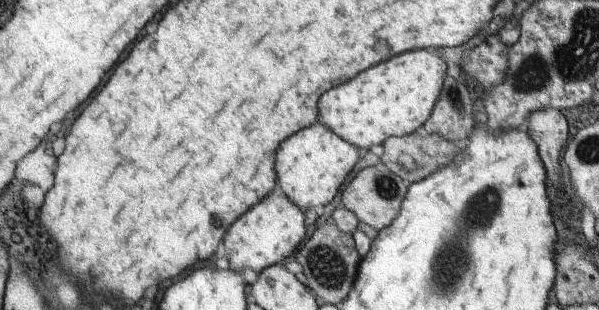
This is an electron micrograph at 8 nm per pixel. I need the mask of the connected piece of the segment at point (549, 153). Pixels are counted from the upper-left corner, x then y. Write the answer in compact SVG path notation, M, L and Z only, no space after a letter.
M546 107L535 110L526 120L525 130L536 143L539 157L548 170L551 183L559 183L560 150L568 140L568 122L560 109Z

